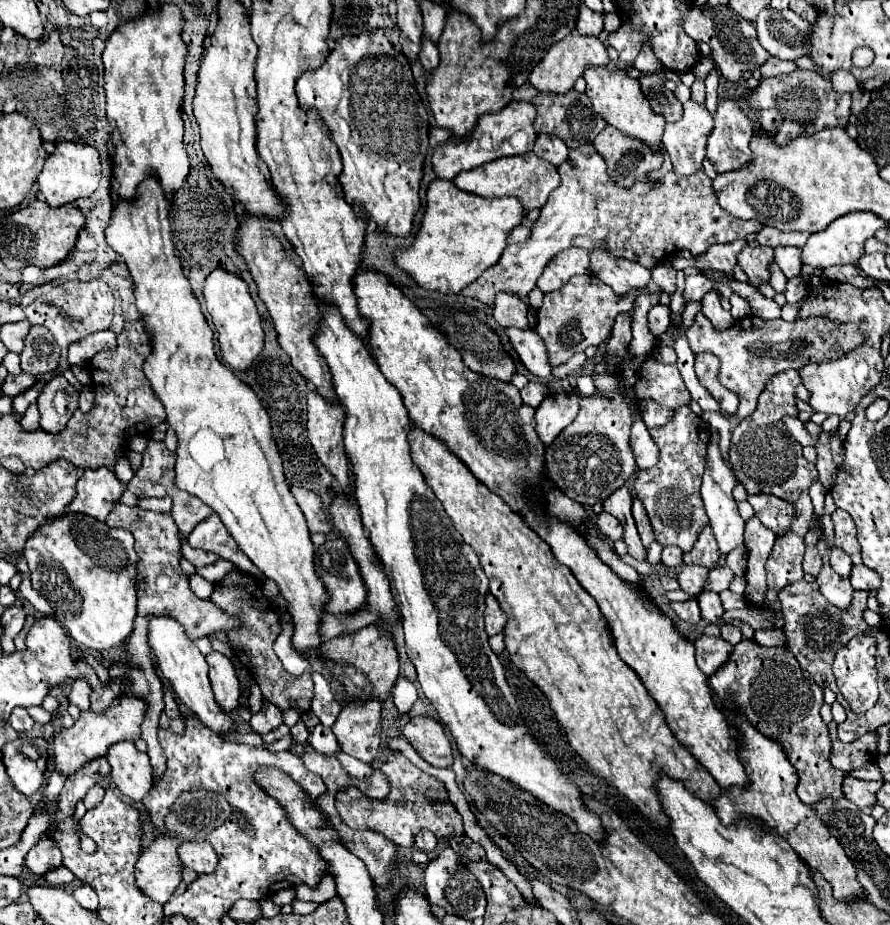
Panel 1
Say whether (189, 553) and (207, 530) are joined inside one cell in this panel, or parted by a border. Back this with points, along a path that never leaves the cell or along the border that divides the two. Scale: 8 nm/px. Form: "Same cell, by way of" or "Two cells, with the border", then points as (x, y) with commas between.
Two cells, with the border (185, 541), (190, 547), (193, 547), (197, 550), (214, 552), (219, 558)

